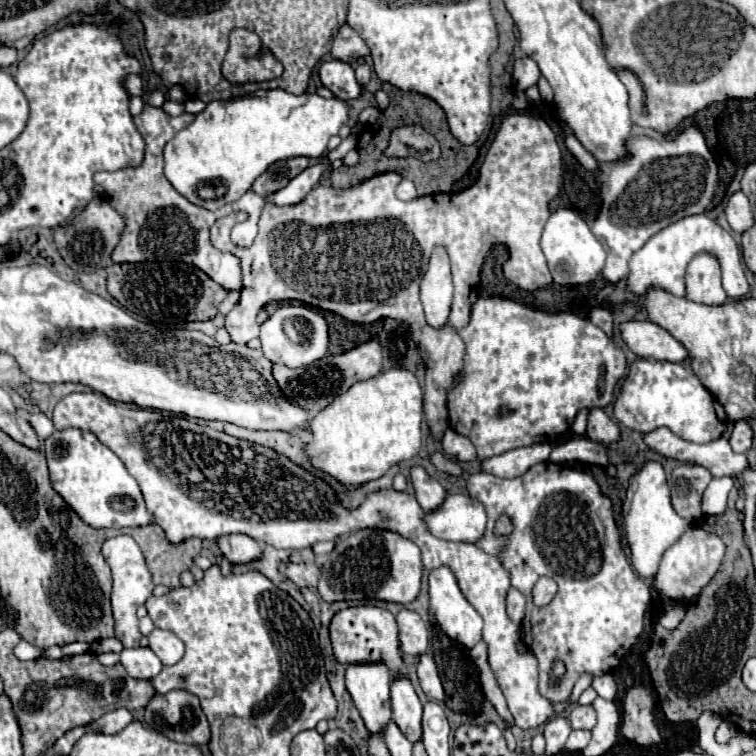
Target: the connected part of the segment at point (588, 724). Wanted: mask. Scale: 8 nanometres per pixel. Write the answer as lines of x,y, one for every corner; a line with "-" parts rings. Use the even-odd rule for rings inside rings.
575,704
569,712
569,722
573,728
581,728
581,730
591,730
597,722
595,718
595,710
593,706
581,706
581,704

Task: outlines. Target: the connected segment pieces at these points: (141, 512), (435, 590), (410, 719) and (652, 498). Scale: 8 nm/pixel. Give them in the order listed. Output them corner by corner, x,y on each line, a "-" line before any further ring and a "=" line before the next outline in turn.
77,428
53,432
45,440
43,452
47,454
49,476
55,492
67,500
67,504
79,514
91,528
123,528
123,526
147,526
153,516
147,512
137,480
127,472
125,464
115,452
103,446
93,432
=
441,566
441,568
437,568
437,570
433,570
433,572
429,574
429,598
431,598
431,600
429,600
429,610
431,610
431,614
437,618
441,630
443,630
449,638
457,640
459,644
463,644
463,646
467,646
467,648
473,648
473,646
481,640
483,620
481,620
481,616
477,614
477,610
465,600
465,596
461,594
459,584
457,584
453,572
451,572
447,566
=
399,674
391,680
391,710
393,718
403,730
403,734
411,740
417,742
421,740
421,716
423,716
423,706
415,694
415,688
407,674
=
647,462
643,470
629,480
627,496
623,502
623,522
625,536
631,548
631,564
635,572
645,580
653,580
655,572
659,570
659,560
663,552
669,546
673,546
689,528
689,522
681,518
671,504
671,492
667,486
665,470
659,462

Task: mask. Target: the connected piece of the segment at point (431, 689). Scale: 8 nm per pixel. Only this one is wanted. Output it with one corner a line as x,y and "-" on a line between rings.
431,654
421,656
421,660
417,664
417,674
419,674
419,682
421,682
423,692
431,700
443,702
445,692
443,692
443,684
441,684
441,678
439,678
439,672
437,672
437,666
435,666
435,660

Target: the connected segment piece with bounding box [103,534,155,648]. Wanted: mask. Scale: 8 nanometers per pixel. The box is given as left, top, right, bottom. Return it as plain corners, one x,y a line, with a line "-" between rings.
127,534
109,538
103,544
103,556
113,572
111,604
113,604
113,618
115,618
115,638
119,638
125,648
137,648
139,640
141,640
141,632
137,628
137,622
139,622
137,608
141,604
145,604
145,600
151,596
151,592
155,588
151,582
151,572
147,570
145,558
143,558
137,542

